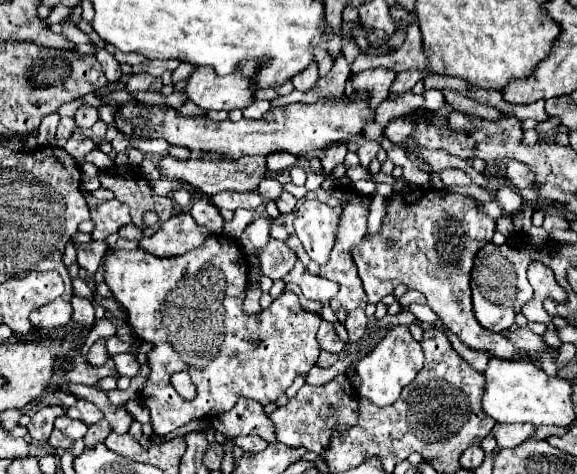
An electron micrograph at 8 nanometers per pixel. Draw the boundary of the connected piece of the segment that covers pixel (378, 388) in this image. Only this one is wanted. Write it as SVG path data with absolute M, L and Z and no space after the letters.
M394 326L366 356L358 360L356 372L362 378L358 394L378 406L392 404L400 396L402 388L416 378L416 374L422 370L422 364L424 364L424 356L420 344L410 336L406 326Z

